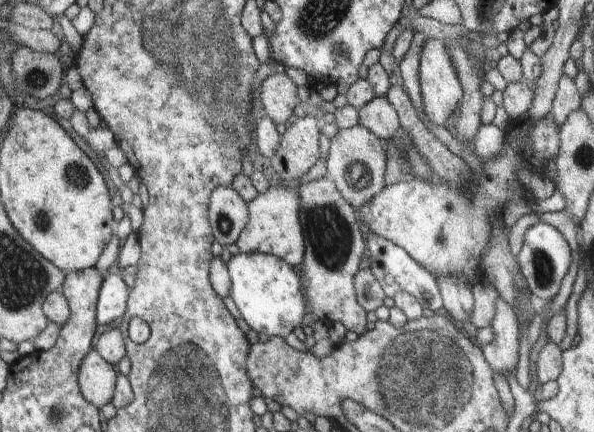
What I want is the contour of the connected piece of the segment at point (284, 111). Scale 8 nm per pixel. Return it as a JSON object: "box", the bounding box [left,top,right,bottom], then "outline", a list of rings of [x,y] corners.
{"box":[261,72,299,125],"outline":[[[285,72],[271,74],[262,81],[261,105],[275,125],[292,121],[293,109],[299,103],[297,88]]]}

